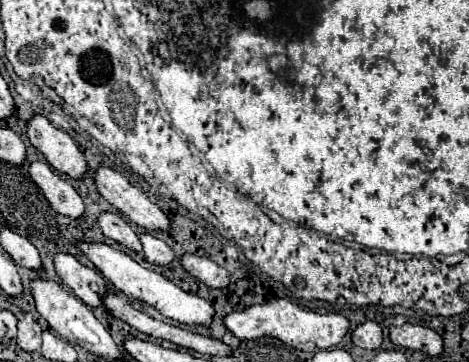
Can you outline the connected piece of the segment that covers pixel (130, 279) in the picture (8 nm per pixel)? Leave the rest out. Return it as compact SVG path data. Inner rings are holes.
M78 242L78 248L84 252L84 256L102 272L102 276L106 280L110 280L118 290L122 290L126 296L140 300L144 304L154 306L162 316L182 322L182 324L190 324L190 326L210 326L214 320L214 306L190 292L180 290L174 282L170 282L168 278L164 278L162 274L144 268L142 264L138 264L136 260L132 260L132 256L128 256L124 250L104 244L104 242Z

